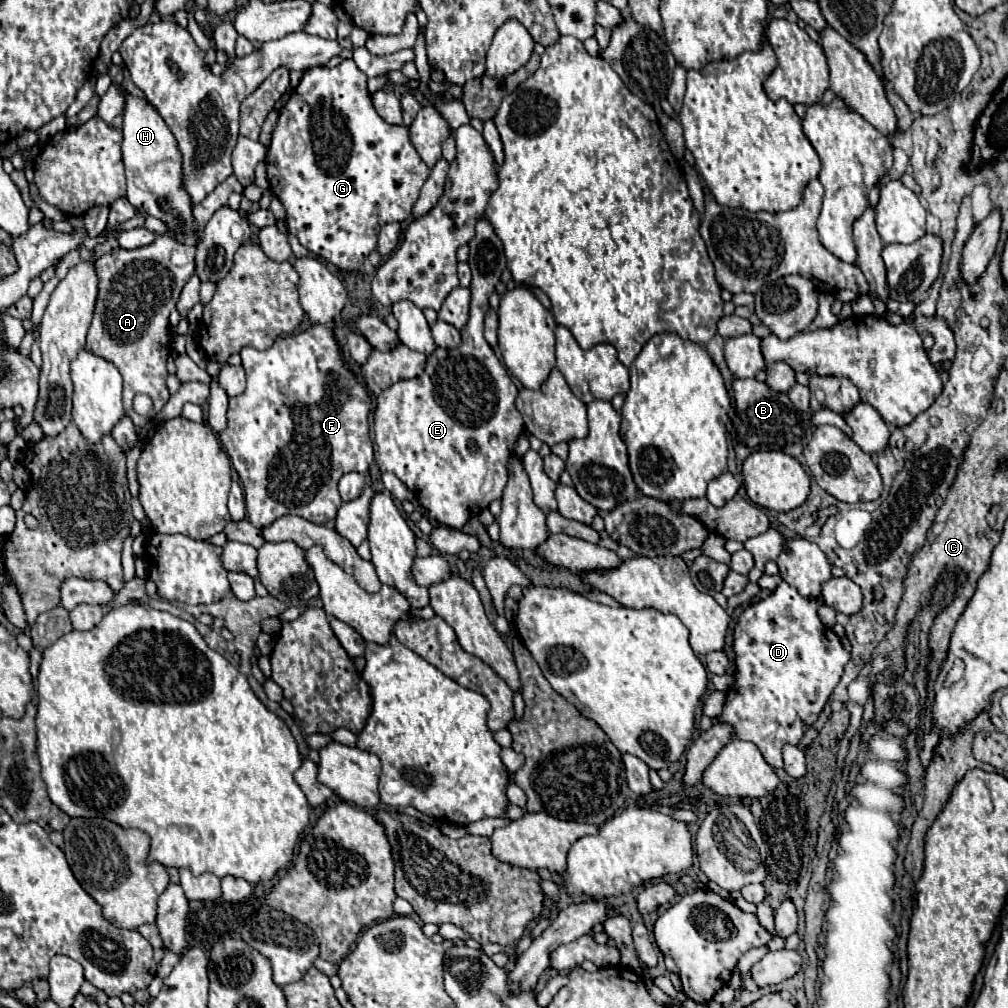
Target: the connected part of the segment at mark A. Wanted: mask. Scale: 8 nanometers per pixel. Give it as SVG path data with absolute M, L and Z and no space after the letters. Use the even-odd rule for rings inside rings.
M157 236L149 246L137 250L111 250L97 260L97 276L99 276L99 296L95 316L87 334L85 348L93 354L101 354L109 358L123 376L123 406L125 414L133 420L135 426L145 426L169 400L169 390L165 386L167 368L165 360L171 352L171 336L169 336L169 312L175 308L175 302L181 294L181 288L191 278L195 268L195 246L185 246L169 236ZM137 394L147 394L153 400L153 414L141 416L133 410L133 398Z

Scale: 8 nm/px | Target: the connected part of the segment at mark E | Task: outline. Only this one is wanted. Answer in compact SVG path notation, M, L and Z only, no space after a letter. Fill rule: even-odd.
M487 218L477 222L473 242L469 242L469 266L473 272L469 320L461 328L461 346L443 350L437 348L429 358L421 376L401 380L377 396L373 430L377 448L377 466L381 472L393 472L421 502L433 520L443 526L461 530L465 522L477 516L493 500L501 498L507 486L507 460L513 454L515 440L523 432L523 418L515 408L517 386L511 382L507 368L497 360L491 346L483 338L483 316L489 308L489 294L501 278L505 268L505 254L501 240L493 232Z

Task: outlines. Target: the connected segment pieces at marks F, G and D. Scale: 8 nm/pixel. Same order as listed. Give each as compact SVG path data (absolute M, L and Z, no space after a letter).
M295 258L293 260L293 268L299 272L299 298L301 298L301 306L305 310L305 314L315 322L315 326L303 334L289 334L285 336L283 340L277 340L269 350L255 350L255 348L249 348L245 346L241 350L241 360L243 360L243 368L245 368L245 374L247 374L247 388L241 396L237 398L229 398L229 410L227 410L227 428L219 434L219 440L221 440L221 446L225 448L227 456L231 458L231 464L233 468L237 470L239 474L239 480L241 480L241 486L243 486L243 492L245 492L245 504L247 504L247 514L249 514L249 522L257 528L261 526L267 526L269 522L285 516L285 514L295 514L295 516L303 516L305 520L309 522L315 522L315 524L325 524L329 520L335 518L339 506L343 504L341 502L341 496L337 492L337 482L343 474L347 472L359 472L359 474L367 474L369 470L369 464L373 462L373 448L371 448L371 438L369 438L369 406L371 406L371 400L369 400L369 394L363 386L357 384L355 376L351 372L347 372L345 368L345 362L341 360L339 356L339 348L335 344L335 338L333 338L333 318L341 312L341 308L345 306L347 302L347 290L343 286L343 282L339 280L339 276L335 276L321 260L317 258Z
M343 60L335 68L319 66L319 68L307 70L303 74L299 86L293 90L289 102L283 106L283 110L279 114L279 122L277 122L275 132L273 132L273 140L269 144L265 164L267 164L267 176L269 176L271 192L281 200L281 204L285 206L285 212L287 212L287 220L285 220L287 222L287 230L291 234L295 234L299 238L299 242L309 252L317 254L319 258L323 258L329 264L333 264L333 266L337 266L341 270L347 270L347 272L353 272L353 270L361 268L361 264L367 260L367 256L375 250L375 246L377 246L377 230L383 224L387 224L387 222L403 222L403 220L407 220L411 216L413 202L417 200L417 194L419 194L423 182L429 176L429 168L421 162L421 158L417 158L417 152L413 150L413 146L409 142L409 130L405 126L391 126L391 124L387 124L373 110L371 94L367 90L367 76L355 66L353 60Z
M781 582L767 598L745 608L735 624L735 682L727 690L721 716L713 718L713 724L731 724L733 738L753 742L773 768L783 768L781 748L785 744L799 744L805 730L817 720L849 662L849 652L841 646L837 634L833 630L827 632L821 624L817 614L819 606L819 598L805 598L793 586Z

